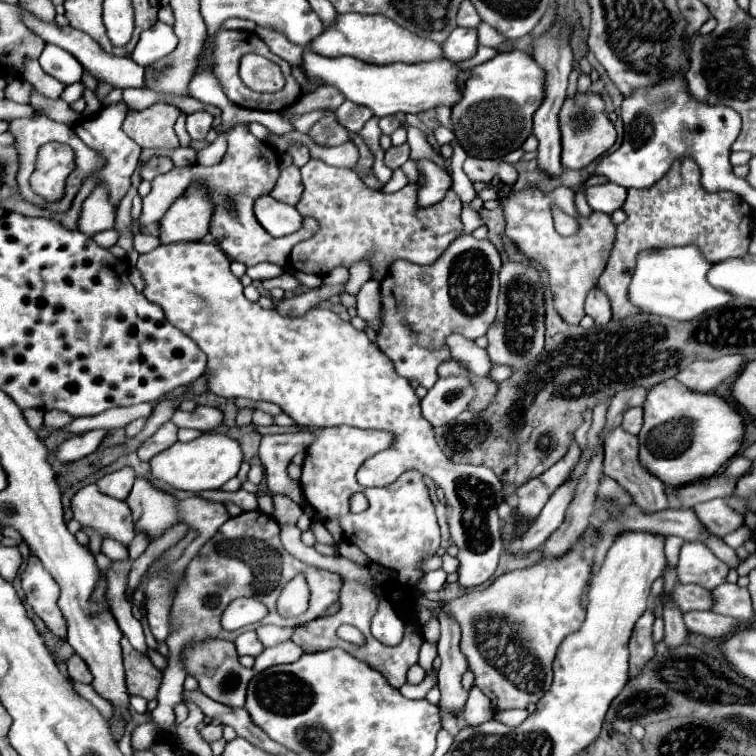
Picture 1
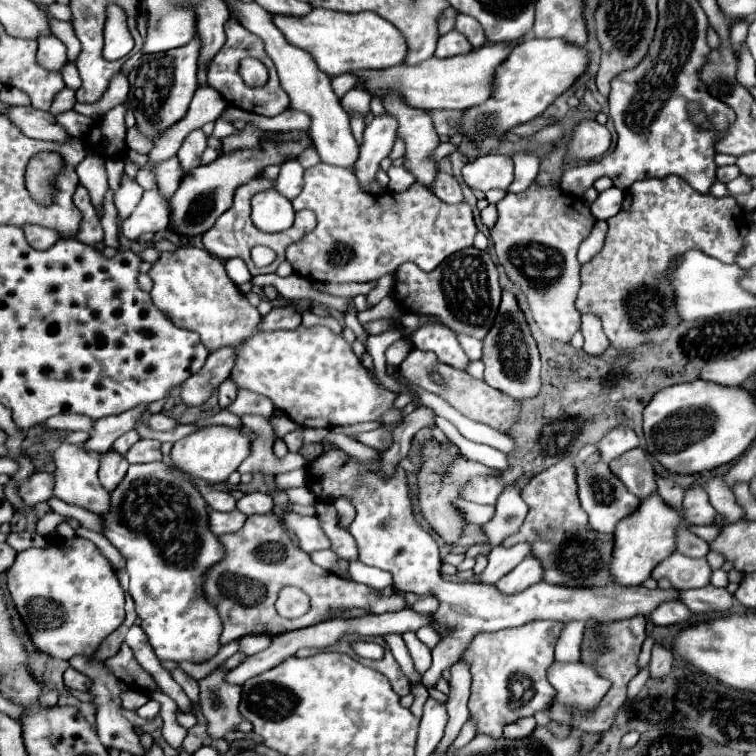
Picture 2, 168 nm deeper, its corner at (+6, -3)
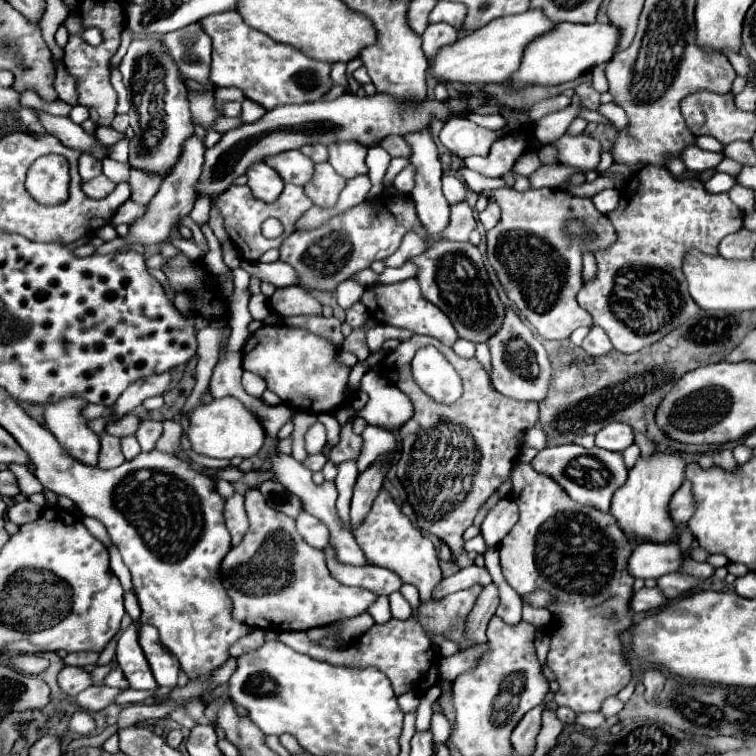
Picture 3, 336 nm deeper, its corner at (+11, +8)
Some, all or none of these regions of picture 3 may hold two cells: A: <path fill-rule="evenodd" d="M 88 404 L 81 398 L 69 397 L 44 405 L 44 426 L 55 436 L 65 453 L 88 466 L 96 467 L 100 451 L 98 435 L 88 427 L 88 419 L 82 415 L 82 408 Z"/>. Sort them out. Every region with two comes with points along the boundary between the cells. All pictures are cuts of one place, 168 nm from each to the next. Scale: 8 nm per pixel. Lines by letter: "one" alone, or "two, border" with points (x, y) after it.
A: one

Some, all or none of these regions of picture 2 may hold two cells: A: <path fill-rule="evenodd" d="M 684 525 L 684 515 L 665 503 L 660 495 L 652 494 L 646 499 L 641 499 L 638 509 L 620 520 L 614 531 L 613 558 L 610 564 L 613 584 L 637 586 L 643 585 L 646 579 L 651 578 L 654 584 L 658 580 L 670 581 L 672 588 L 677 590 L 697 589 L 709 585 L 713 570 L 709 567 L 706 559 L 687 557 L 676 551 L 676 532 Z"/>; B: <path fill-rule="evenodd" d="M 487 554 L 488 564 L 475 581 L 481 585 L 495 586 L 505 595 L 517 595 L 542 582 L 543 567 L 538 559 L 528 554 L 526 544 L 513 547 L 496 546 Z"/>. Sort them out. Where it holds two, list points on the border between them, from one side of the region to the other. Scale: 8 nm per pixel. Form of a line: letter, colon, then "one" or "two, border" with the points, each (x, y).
A: two, border (675, 551), (664, 558), (650, 572), (650, 577)
B: two, border (527, 553), (517, 565), (494, 585)

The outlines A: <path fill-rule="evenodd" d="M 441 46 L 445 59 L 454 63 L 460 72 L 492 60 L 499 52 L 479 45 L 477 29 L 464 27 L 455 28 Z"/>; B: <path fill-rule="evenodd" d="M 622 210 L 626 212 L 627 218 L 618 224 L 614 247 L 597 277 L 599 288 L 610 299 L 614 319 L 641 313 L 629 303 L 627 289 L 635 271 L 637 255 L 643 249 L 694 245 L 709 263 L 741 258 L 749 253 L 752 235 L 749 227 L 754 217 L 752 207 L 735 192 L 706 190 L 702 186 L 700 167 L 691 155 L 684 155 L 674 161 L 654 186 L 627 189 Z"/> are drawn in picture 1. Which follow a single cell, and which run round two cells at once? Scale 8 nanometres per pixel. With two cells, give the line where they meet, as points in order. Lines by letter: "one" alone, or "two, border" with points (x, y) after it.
A: two, border (479, 45), (473, 56), (454, 63)
B: one

